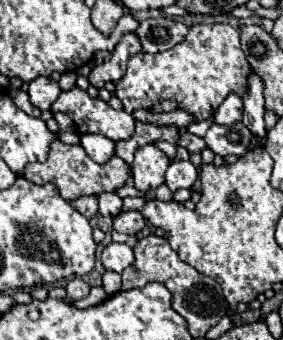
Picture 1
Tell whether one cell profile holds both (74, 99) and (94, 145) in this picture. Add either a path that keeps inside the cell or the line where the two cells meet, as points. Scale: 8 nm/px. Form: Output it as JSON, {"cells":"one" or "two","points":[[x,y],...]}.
{"cells":"two","points":[[80,135],[86,133],[98,134],[101,136],[106,136],[107,138],[109,138],[109,140],[113,140],[113,142],[116,143]]}

